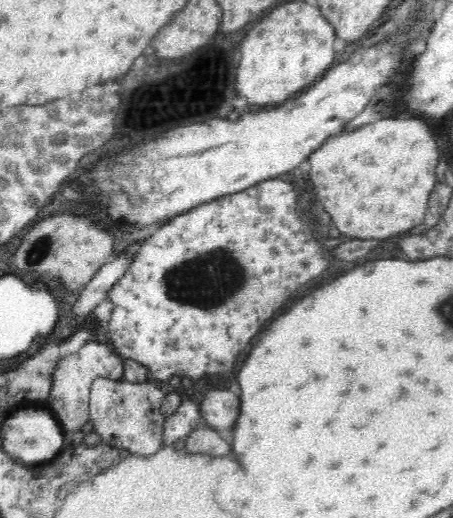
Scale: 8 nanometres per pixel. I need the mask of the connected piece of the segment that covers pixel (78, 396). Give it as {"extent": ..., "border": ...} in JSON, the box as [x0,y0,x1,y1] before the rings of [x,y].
{"extent":[46,341,124,433],"border":[[[86,341],[77,352],[62,357],[52,373],[52,386],[46,400],[46,404],[52,406],[52,414],[58,420],[59,428],[64,428],[68,433],[81,431],[82,426],[90,420],[88,402],[94,380],[104,377],[120,381],[124,369],[123,358],[118,358],[107,344],[100,342]]]}

